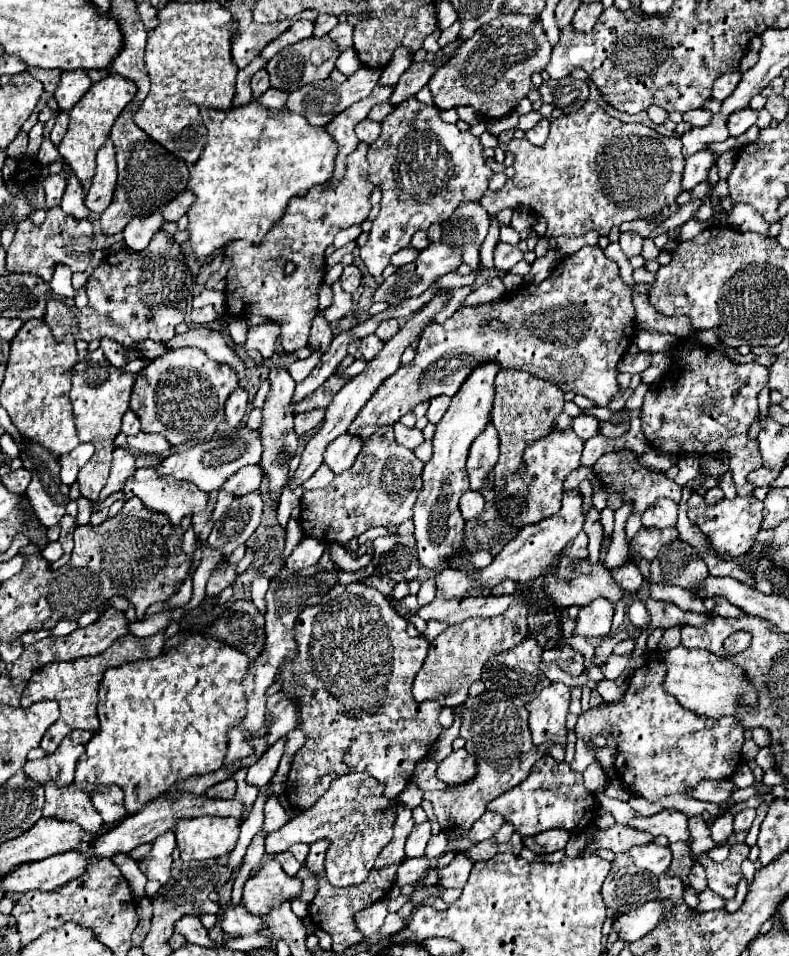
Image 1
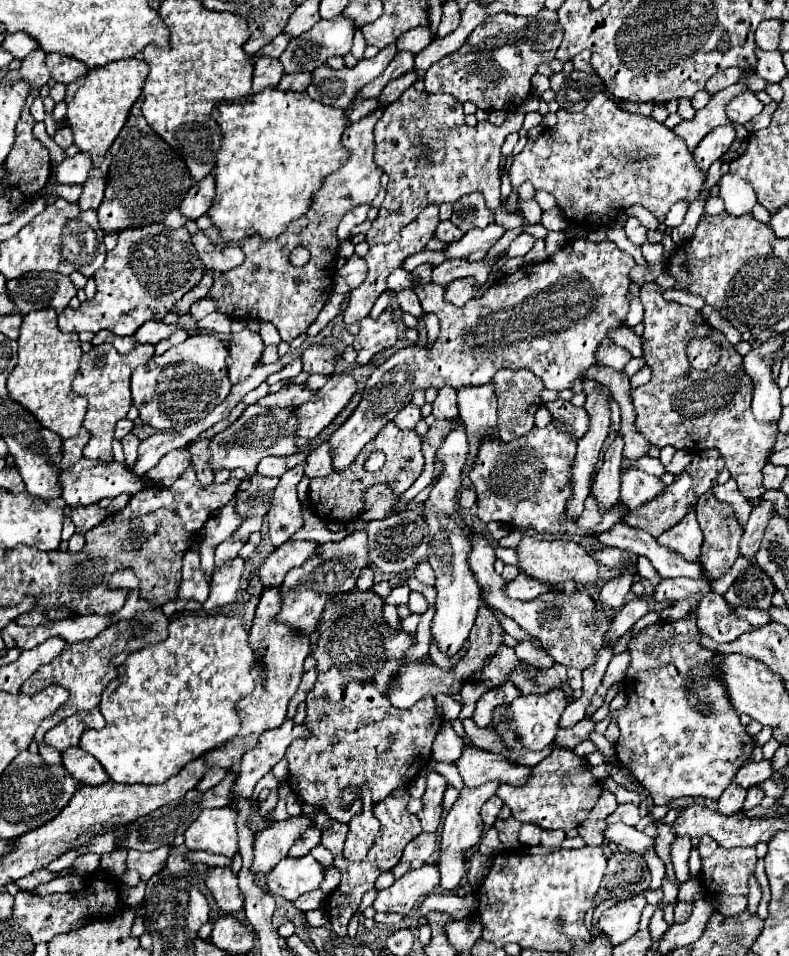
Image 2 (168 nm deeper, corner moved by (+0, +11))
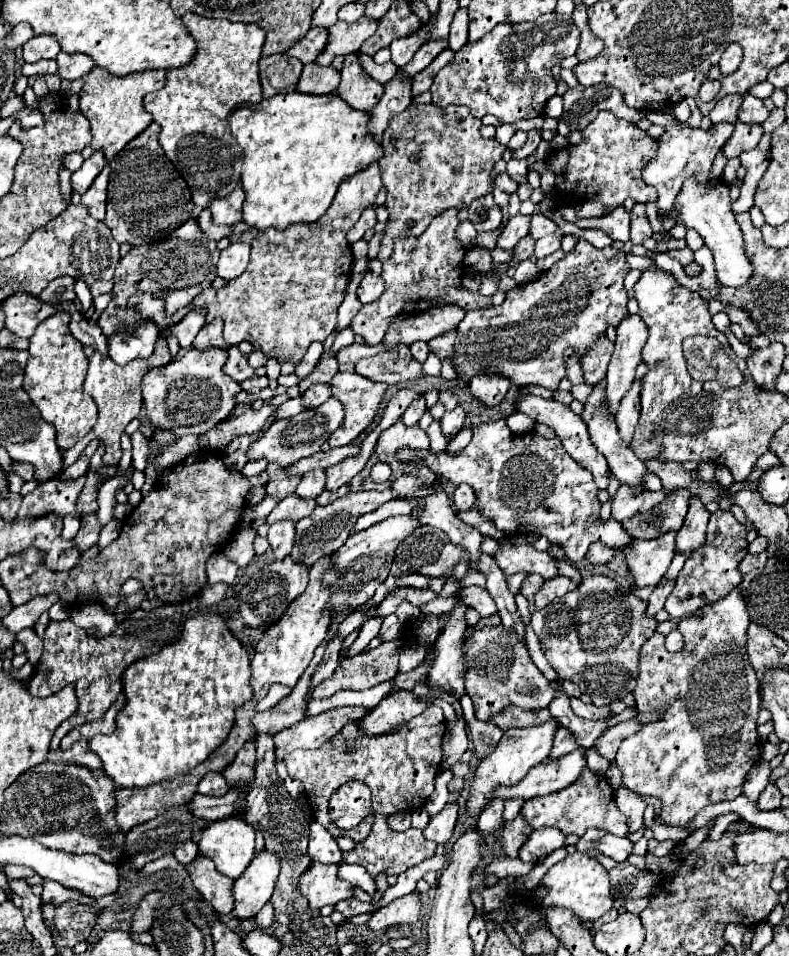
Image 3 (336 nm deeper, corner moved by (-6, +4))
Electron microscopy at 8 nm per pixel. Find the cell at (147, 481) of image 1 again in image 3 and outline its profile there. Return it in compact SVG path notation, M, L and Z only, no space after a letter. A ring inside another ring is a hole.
M53 478L45 482L45 486L37 486L33 492L23 496L17 518L41 518L45 514L57 516L79 516L77 514L77 498L83 488L85 478L79 480L61 480Z

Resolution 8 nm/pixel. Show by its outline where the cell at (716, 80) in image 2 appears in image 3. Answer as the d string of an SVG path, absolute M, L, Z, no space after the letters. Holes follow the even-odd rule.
M729 94L729 96L721 98L717 102L717 106L713 108L713 112L709 114L711 122L713 124L719 124L719 122L731 122L731 124L735 124L737 122L737 110L739 110L741 102L743 102L743 98L737 96L737 94Z

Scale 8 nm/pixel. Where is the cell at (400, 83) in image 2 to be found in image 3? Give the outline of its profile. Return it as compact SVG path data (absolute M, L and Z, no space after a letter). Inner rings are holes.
M443 50L441 56L437 56L425 70L421 70L419 74L415 74L415 78L413 78L413 96L421 94L421 92L427 92L427 90L431 88L431 82L433 82L433 78L435 78L435 74L437 74L443 66L447 66L449 60L453 60L453 54L455 54L453 50Z

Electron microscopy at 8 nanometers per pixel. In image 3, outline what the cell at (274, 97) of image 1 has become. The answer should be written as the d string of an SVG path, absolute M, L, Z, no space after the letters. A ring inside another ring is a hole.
M305 64L297 90L305 94L331 94L337 90L341 74L333 66Z

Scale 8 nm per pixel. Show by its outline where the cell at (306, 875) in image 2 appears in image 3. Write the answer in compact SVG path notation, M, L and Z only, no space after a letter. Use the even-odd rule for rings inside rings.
M313 862L313 866L301 876L301 880L299 880L299 892L309 898L309 906L311 906L311 908L323 908L323 906L327 906L327 904L335 906L335 904L341 902L341 900L353 898L355 888L353 888L349 882L345 882L345 880L341 880L341 878L337 876L337 868L339 868L339 864Z

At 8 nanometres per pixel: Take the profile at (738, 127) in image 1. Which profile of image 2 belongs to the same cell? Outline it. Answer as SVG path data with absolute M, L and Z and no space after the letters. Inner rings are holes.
M745 91L741 95L737 95L729 105L727 105L727 117L733 123L747 123L751 121L755 115L759 115L763 109L763 103L755 97L753 91Z

